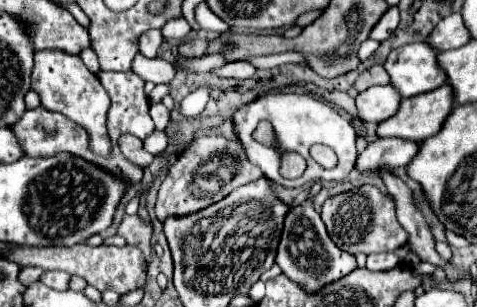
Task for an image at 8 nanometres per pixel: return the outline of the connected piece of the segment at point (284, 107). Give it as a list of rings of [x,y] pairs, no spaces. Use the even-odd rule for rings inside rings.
[[[270,93],[270,95],[264,95],[260,99],[254,99],[252,103],[244,105],[232,117],[234,117],[234,133],[244,143],[248,159],[254,165],[258,165],[262,169],[262,173],[270,181],[274,181],[278,185],[284,185],[284,187],[300,187],[306,181],[312,181],[312,183],[314,181],[342,181],[342,179],[348,177],[348,173],[354,167],[356,155],[358,155],[356,153],[356,131],[354,131],[354,127],[350,125],[348,119],[344,119],[330,103],[326,103],[322,99],[314,99],[312,95],[298,95],[298,93]],[[260,121],[270,121],[272,123],[272,127],[276,131],[276,139],[278,139],[278,143],[280,143],[282,149],[296,151],[296,153],[300,153],[306,159],[308,167],[306,167],[306,171],[304,171],[302,177],[298,177],[298,179],[284,179],[278,173],[278,169],[280,169],[278,151],[252,139],[252,133],[254,133],[254,129],[256,129],[256,125]],[[314,143],[330,145],[334,149],[334,153],[338,155],[338,165],[332,167],[332,169],[320,167],[310,157],[310,153],[308,153],[310,145],[314,145]]]

